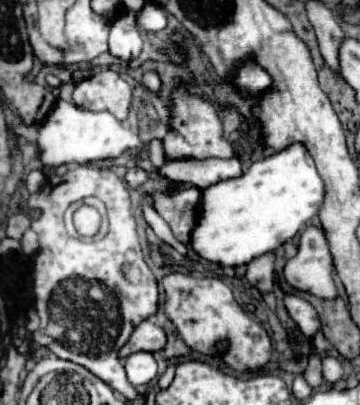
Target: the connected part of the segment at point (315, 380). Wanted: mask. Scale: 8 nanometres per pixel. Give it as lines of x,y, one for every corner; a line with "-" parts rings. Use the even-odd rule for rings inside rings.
309,356
309,368
305,370
305,380
313,386
319,388
323,384
323,374
321,374
321,358
317,356

